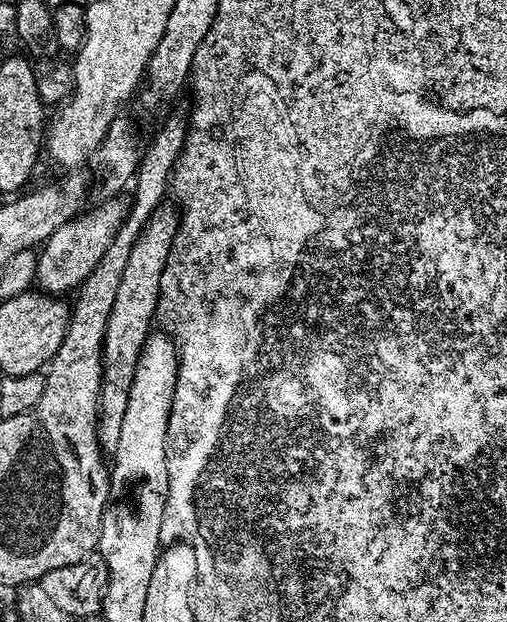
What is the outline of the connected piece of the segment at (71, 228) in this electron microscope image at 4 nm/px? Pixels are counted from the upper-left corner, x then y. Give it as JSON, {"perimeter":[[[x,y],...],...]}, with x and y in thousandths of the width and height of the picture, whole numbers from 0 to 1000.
{"perimeter":[[[237,312],[223,320],[189,326],[191,331],[181,341],[166,339],[146,354],[128,357],[120,370],[105,370],[105,376],[73,405],[77,421],[69,449],[75,461],[93,473],[146,471],[164,450],[176,447],[183,428],[199,421],[207,402],[215,402],[223,383],[250,350],[256,326],[252,317],[247,320],[247,315]]]}

